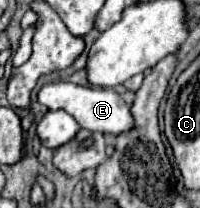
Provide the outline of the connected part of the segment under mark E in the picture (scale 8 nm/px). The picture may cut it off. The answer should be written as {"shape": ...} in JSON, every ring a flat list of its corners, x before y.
{"shape":[[57,81,57,83,43,85,37,93,37,99,39,99,41,105,45,105,51,111,55,111,55,109,67,111,83,129,89,129,89,131,119,135,121,131,131,129,131,123,133,123,129,107,121,99,121,95,115,93,113,89,81,87,81,85,75,85,75,83,69,83,69,81]]}

